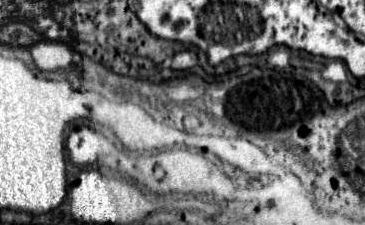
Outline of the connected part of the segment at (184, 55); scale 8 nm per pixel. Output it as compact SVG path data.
M183 50L179 54L173 56L173 62L171 62L171 70L189 70L197 64L197 54L191 52L191 50Z

